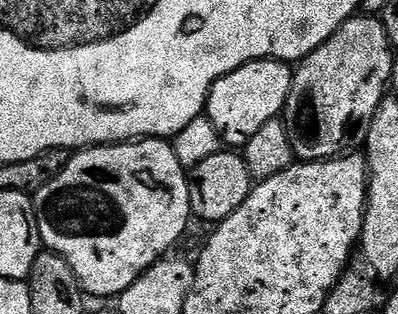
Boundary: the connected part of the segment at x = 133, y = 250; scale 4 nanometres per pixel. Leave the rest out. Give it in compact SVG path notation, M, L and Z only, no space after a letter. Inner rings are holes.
M141 138L77 151L69 155L68 165L58 178L34 193L34 203L41 245L70 262L70 270L89 297L121 296L146 269L175 249L172 247L183 238L188 220L193 219L188 172L164 138Z

